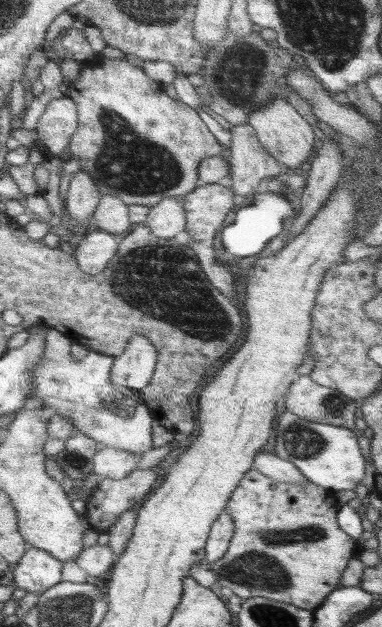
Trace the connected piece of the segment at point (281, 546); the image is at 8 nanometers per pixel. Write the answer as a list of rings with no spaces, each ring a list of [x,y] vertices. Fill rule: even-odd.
[[[254,468],[246,471],[241,481],[237,484],[237,487],[233,490],[233,493],[231,493],[231,497],[225,508],[227,512],[229,512],[231,520],[233,520],[235,533],[232,535],[229,549],[225,552],[225,556],[213,562],[211,566],[211,571],[216,575],[217,583],[223,586],[224,592],[227,594],[235,593],[235,595],[238,595],[243,600],[252,597],[267,597],[267,599],[273,599],[273,601],[285,601],[285,603],[296,605],[297,607],[301,607],[301,609],[313,611],[313,609],[318,608],[323,599],[325,599],[334,588],[339,587],[338,583],[341,574],[345,571],[345,568],[347,568],[349,561],[354,557],[354,553],[361,549],[358,540],[353,539],[339,528],[336,521],[339,505],[338,499],[333,492],[330,492],[327,488],[322,488],[320,485],[311,483],[309,480],[299,483],[280,482],[272,477],[263,475]]]

